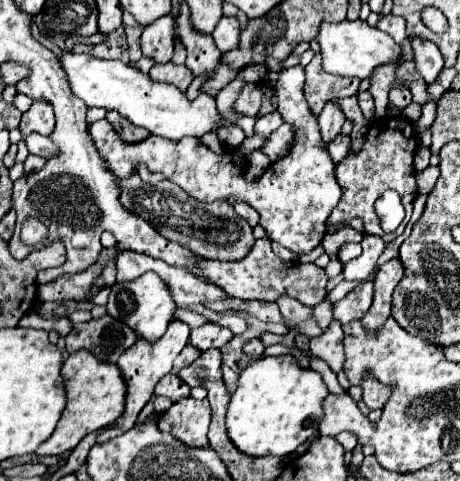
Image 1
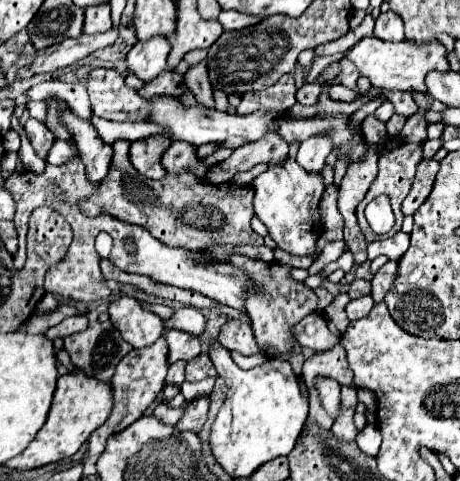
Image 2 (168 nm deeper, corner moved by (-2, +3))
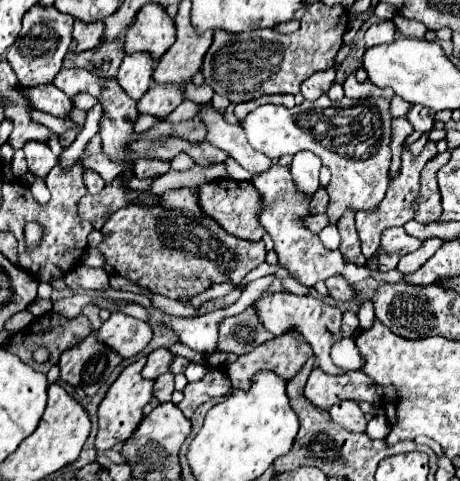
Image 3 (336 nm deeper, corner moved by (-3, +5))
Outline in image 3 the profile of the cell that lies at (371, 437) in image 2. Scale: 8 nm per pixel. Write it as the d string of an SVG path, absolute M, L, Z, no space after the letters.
M376 415L374 419L368 421L368 429L366 429L368 437L372 437L372 439L386 439L388 433L390 433L390 425L388 425L384 415Z

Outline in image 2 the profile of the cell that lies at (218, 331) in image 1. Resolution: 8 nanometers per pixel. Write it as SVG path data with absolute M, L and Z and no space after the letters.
M165 331L163 337L165 337L167 349L169 349L169 353L167 353L169 363L175 363L179 359L189 361L199 355L199 339L195 335L189 335L183 331Z

